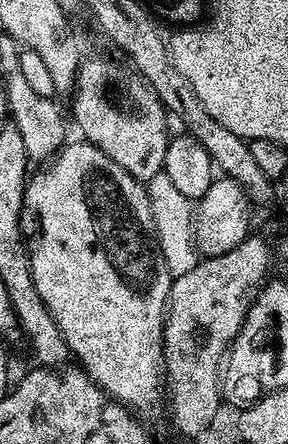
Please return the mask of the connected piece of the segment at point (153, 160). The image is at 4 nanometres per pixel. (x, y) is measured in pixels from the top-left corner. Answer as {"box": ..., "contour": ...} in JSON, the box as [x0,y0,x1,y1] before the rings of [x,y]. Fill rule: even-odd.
{"box":[71,59,171,181],"contour":[[[89,59],[82,62],[77,71],[77,84],[73,86],[71,100],[73,99],[73,119],[77,127],[82,131],[88,142],[95,144],[115,165],[123,165],[131,177],[148,181],[155,177],[155,173],[163,170],[163,157],[167,153],[167,145],[171,138],[169,115],[165,106],[161,104],[161,98],[151,89],[151,85],[145,82],[140,75],[132,70],[120,67],[109,59]]]}

